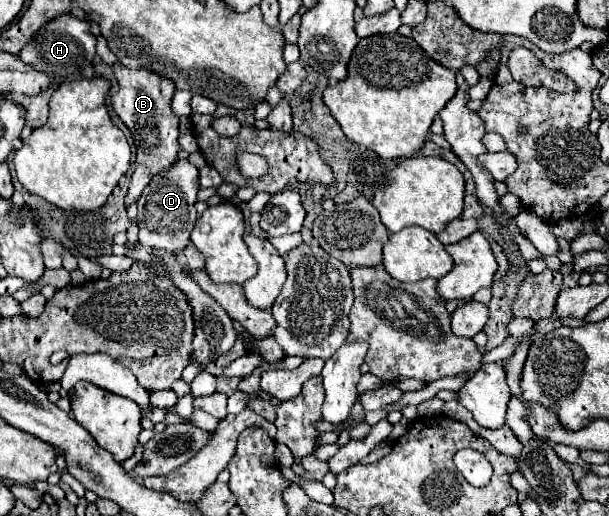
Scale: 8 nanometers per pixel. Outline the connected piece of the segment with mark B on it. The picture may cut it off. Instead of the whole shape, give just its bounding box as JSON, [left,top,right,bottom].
[111,62,179,204]

